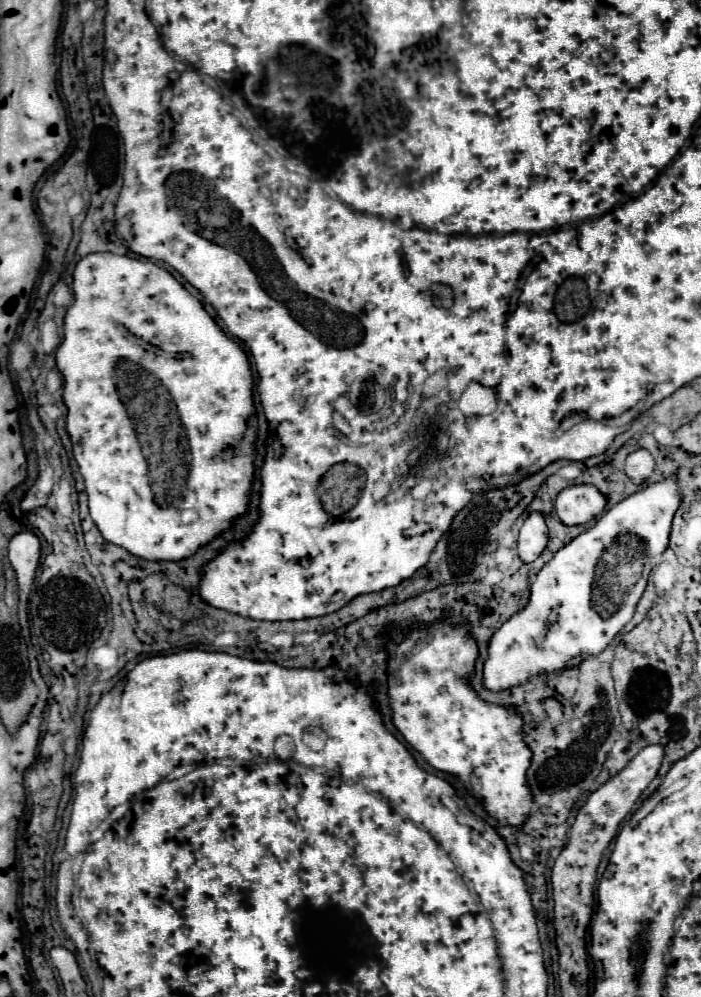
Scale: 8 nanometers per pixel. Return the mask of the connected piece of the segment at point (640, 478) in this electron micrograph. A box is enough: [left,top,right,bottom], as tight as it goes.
[627,449,653,483]

